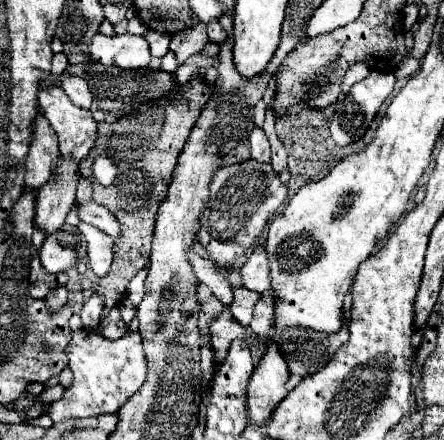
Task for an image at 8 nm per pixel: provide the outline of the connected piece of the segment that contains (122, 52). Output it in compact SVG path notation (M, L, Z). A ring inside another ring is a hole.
M97 34L91 42L89 58L103 66L137 70L137 68L147 68L147 64L151 60L151 52L149 52L149 44L143 36Z

